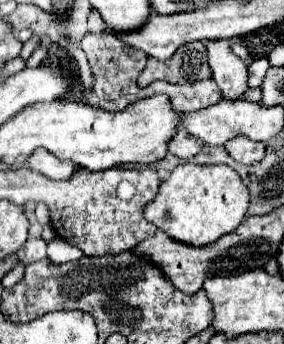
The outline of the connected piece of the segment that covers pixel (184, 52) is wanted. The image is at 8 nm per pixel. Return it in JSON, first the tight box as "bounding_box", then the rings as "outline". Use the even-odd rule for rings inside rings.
{"bounding_box":[138,41,212,87],"outline":[[[192,41],[182,45],[168,61],[158,61],[148,57],[144,71],[138,77],[138,85],[146,87],[152,81],[164,79],[168,83],[196,83],[210,79],[212,71],[206,59],[206,45],[202,41]]]}

